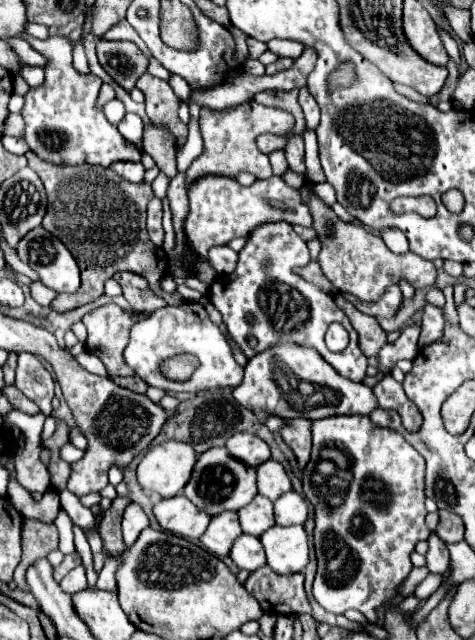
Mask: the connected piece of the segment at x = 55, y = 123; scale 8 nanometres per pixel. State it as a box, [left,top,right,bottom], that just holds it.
[22,36,140,166]

